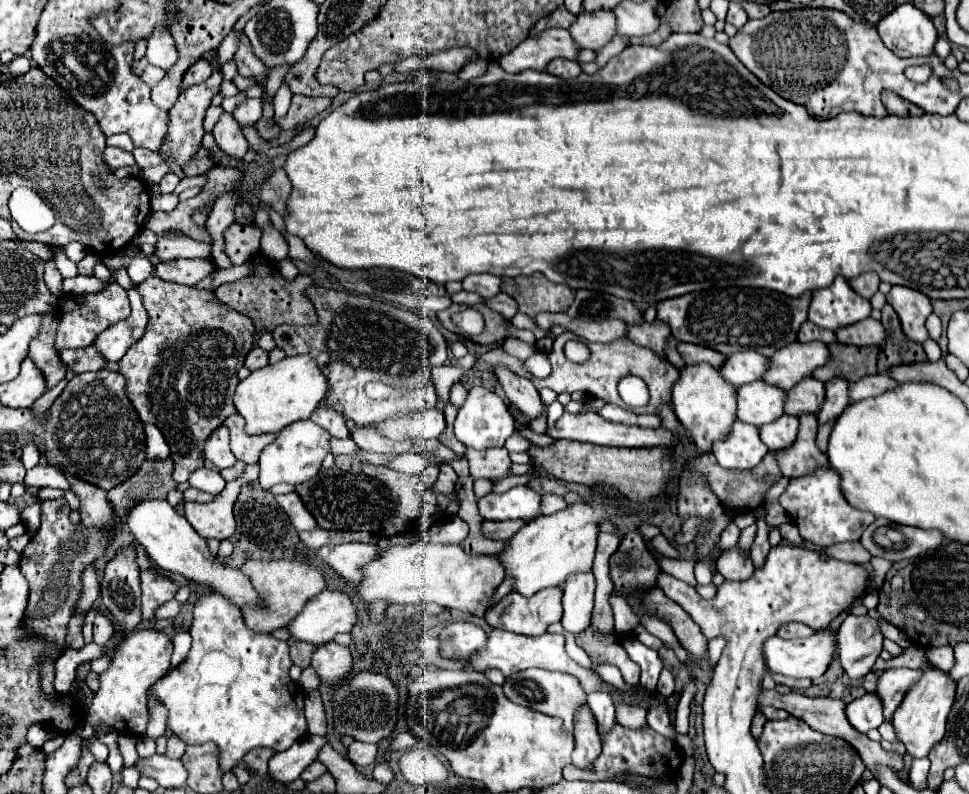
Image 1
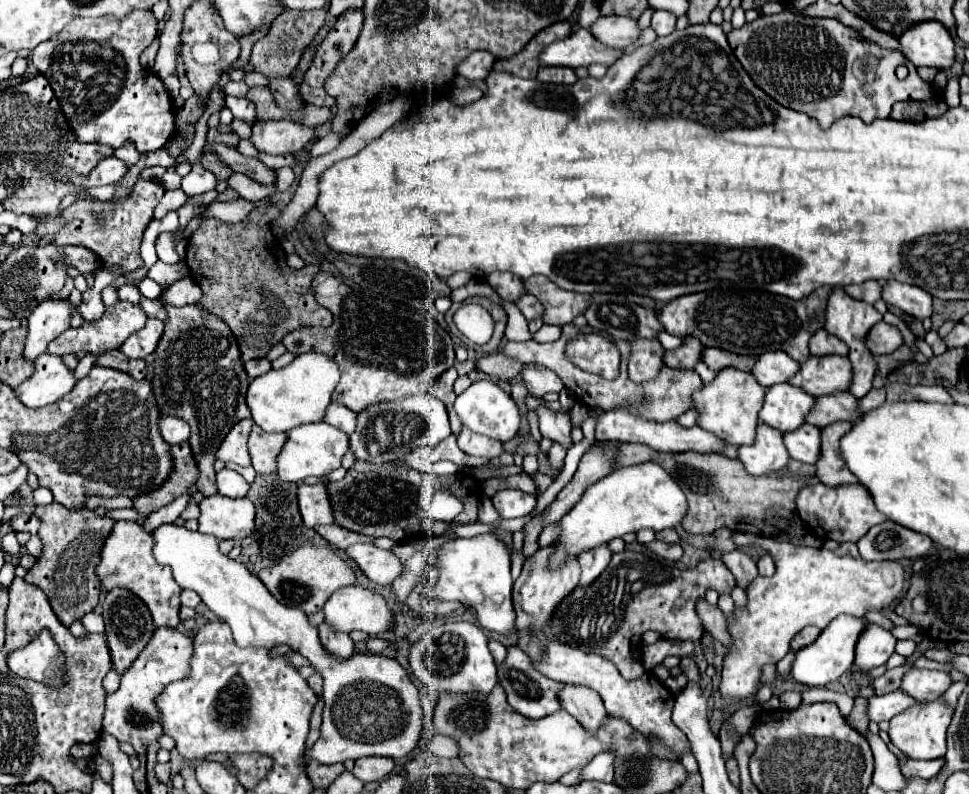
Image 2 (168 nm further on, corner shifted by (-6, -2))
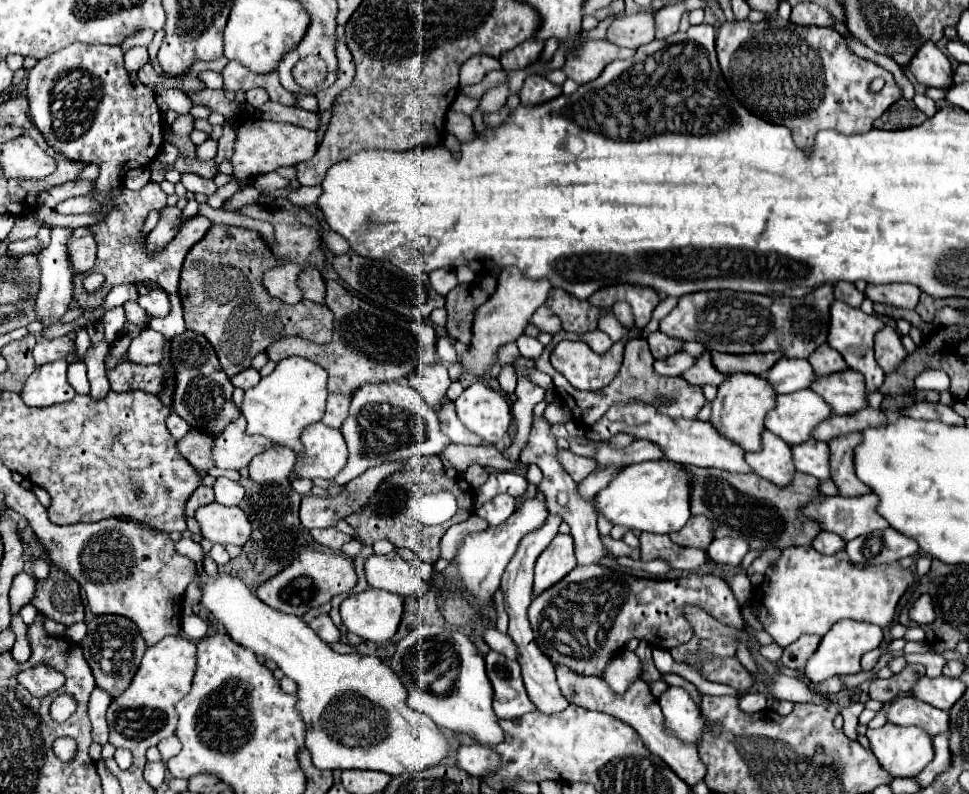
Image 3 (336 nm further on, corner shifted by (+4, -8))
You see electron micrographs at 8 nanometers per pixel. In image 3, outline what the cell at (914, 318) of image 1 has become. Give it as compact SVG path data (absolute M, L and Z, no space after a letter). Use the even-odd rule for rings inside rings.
M870 284L866 288L866 296L872 302L914 310L920 300L920 288L912 284L880 284L880 286Z

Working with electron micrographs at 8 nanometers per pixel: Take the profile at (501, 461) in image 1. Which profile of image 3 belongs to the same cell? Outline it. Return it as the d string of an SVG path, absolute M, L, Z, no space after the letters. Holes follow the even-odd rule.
M450 400L440 408L438 420L440 420L440 430L444 430L444 434L450 438L452 444L464 444L464 446L480 446L482 444L482 440L458 420L458 416L454 412L454 404Z

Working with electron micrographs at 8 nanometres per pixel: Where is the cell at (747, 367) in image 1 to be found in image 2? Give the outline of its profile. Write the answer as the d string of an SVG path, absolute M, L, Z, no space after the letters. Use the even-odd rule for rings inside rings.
M766 352L754 364L752 374L756 376L756 380L760 380L762 386L768 388L780 382L788 382L798 370L800 370L800 362L786 356L786 352Z

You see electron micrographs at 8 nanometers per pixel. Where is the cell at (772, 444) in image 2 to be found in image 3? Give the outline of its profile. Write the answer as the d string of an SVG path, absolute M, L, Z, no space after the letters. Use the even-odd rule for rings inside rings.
M768 430L762 434L762 450L748 452L746 462L754 474L758 474L760 478L770 480L778 486L790 484L792 474L796 472L794 464L792 464L790 446Z

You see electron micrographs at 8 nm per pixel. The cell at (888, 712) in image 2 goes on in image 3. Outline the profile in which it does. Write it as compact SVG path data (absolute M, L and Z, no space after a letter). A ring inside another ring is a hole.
M904 696L904 698L890 702L886 710L888 722L900 724L900 726L920 726L930 736L936 736L938 732L948 730L948 712L938 710L912 696Z

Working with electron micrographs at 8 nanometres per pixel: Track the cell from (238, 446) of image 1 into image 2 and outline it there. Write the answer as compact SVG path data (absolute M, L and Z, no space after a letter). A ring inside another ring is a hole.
M254 426L250 432L248 448L252 456L252 466L258 474L274 474L276 472L276 456L282 452L288 434L268 434L262 428Z

